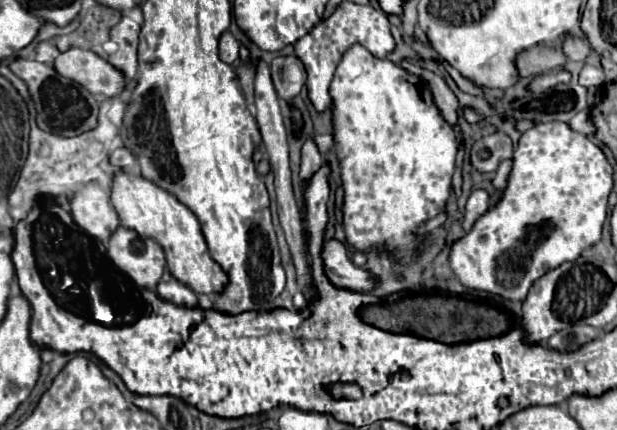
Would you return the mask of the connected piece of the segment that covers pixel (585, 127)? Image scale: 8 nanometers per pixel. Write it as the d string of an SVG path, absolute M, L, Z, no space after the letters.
M589 110L575 114L567 124L569 124L571 130L581 132L581 134L585 134L585 136L593 136L593 132L595 132L595 128L593 128L593 124L591 124L591 118L589 118Z

